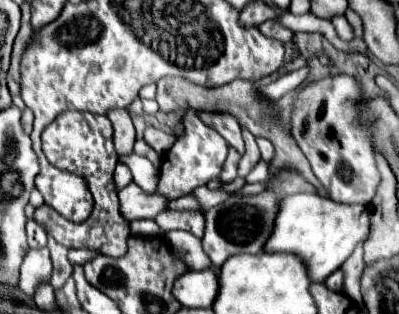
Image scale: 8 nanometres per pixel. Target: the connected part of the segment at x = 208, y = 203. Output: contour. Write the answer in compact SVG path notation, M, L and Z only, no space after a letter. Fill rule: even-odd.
M208 187L196 189L194 195L200 199L200 205L204 207L204 211L210 209L210 207L214 207L214 205L220 205L220 203L224 203L224 201L228 199L228 193L214 193L214 191L208 189Z

